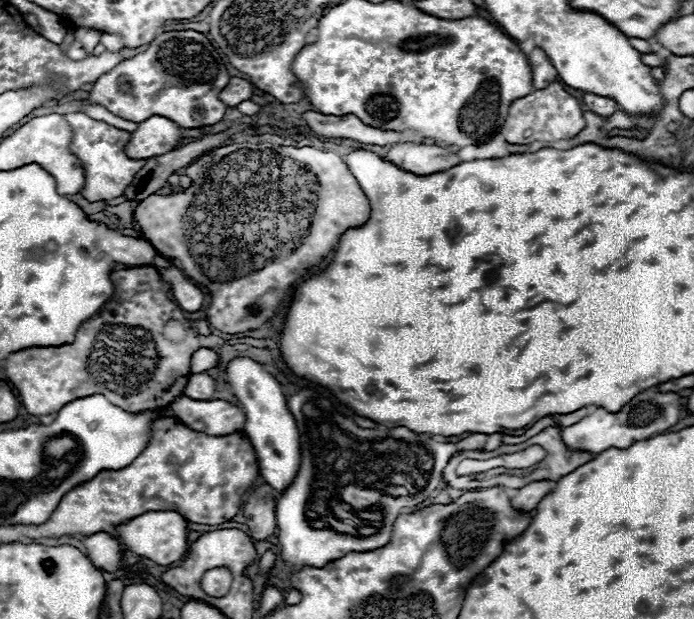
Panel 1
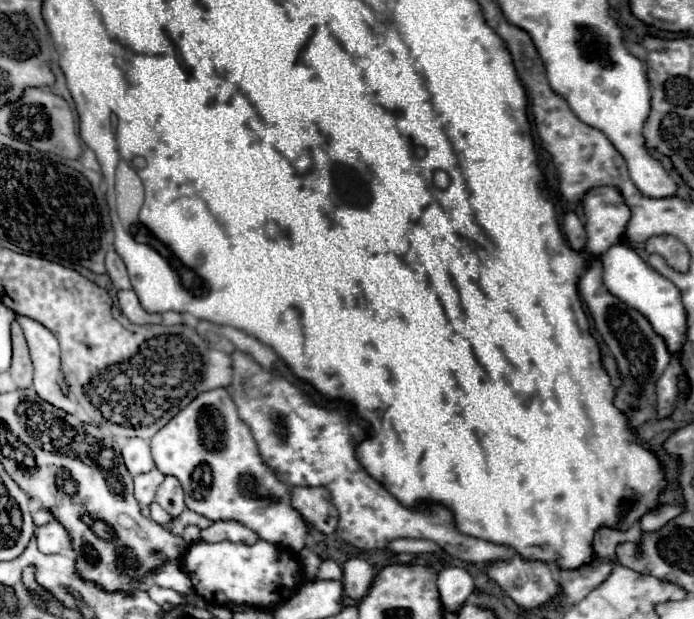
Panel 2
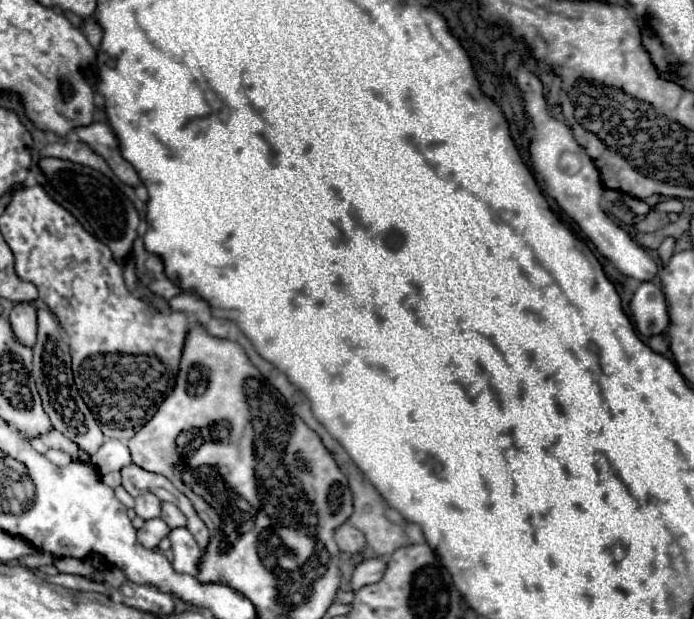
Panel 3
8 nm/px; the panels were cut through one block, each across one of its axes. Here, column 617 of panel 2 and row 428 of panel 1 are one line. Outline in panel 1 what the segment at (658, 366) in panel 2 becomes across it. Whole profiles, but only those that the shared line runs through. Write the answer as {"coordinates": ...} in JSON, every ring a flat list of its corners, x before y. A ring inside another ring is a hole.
{"coordinates":[[302,388,302,390,298,390,298,394,288,400,288,408,290,406,292,406,292,416,294,416,296,426,298,426,298,432,300,432,300,458,302,458,302,462,300,462,300,468,298,468,298,474,296,474,294,482,276,498,276,520,278,520,280,558,284,558,286,564,296,564,296,566,312,564,312,566,320,568,326,562,332,562,336,558,346,556,348,552,368,552,368,550,374,550,374,548,380,548,380,546,388,544,390,534,392,534,392,524,394,524,396,516,400,514,400,508,404,508,404,506,416,506,416,504,424,502,426,498,430,498,430,494,436,490,436,486,442,480,444,466,454,456,454,444,436,444,426,434,418,436,418,434,410,432,408,428,384,428,384,430,364,430,364,428,358,428,350,418,346,418,344,414,338,412,336,404,328,396,320,396,320,392,314,390,314,388],[328,524,352,524,352,534,338,532,338,530,330,528]]}

